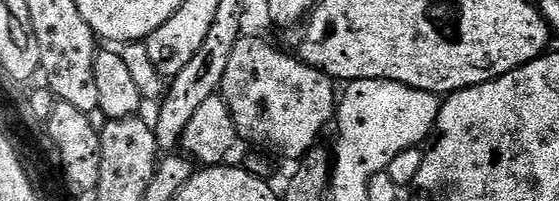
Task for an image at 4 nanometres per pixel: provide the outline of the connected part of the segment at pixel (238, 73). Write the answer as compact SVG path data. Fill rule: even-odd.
M242 35L234 45L229 66L223 76L220 96L230 107L237 136L264 149L274 151L288 159L298 161L317 144L317 137L324 125L335 118L338 105L335 80L321 69L305 65L297 56L284 53L272 45L265 36Z

